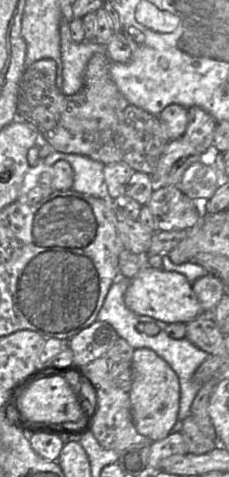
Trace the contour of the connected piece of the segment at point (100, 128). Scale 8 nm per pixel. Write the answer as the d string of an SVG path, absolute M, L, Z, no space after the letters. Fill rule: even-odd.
M104 49L93 54L85 69L84 85L74 95L64 95L56 86L57 65L54 60L34 62L25 69L20 82L18 117L40 134L41 141L46 140L57 152L86 156L104 165L126 163L137 172L153 175L169 139L158 116L132 105L121 94L110 75L111 62Z

